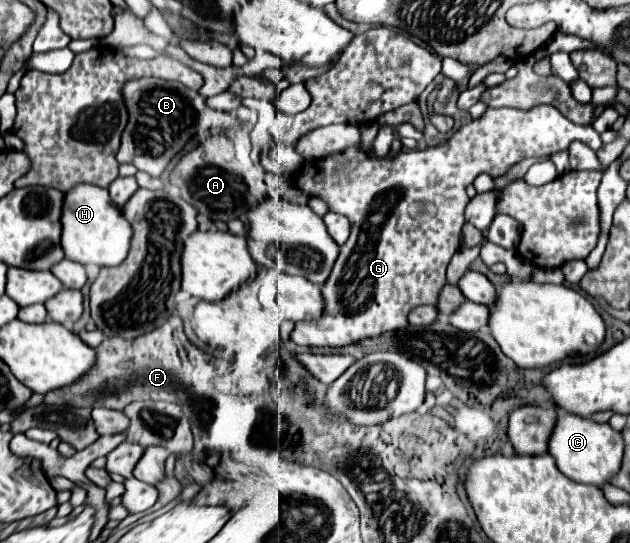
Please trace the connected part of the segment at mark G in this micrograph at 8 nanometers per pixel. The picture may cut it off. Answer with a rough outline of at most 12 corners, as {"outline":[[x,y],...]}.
{"outline":[[556,107],[488,109],[446,143],[362,143],[296,185],[348,217],[324,313],[292,341],[344,347],[436,305],[466,187],[572,141]]}

